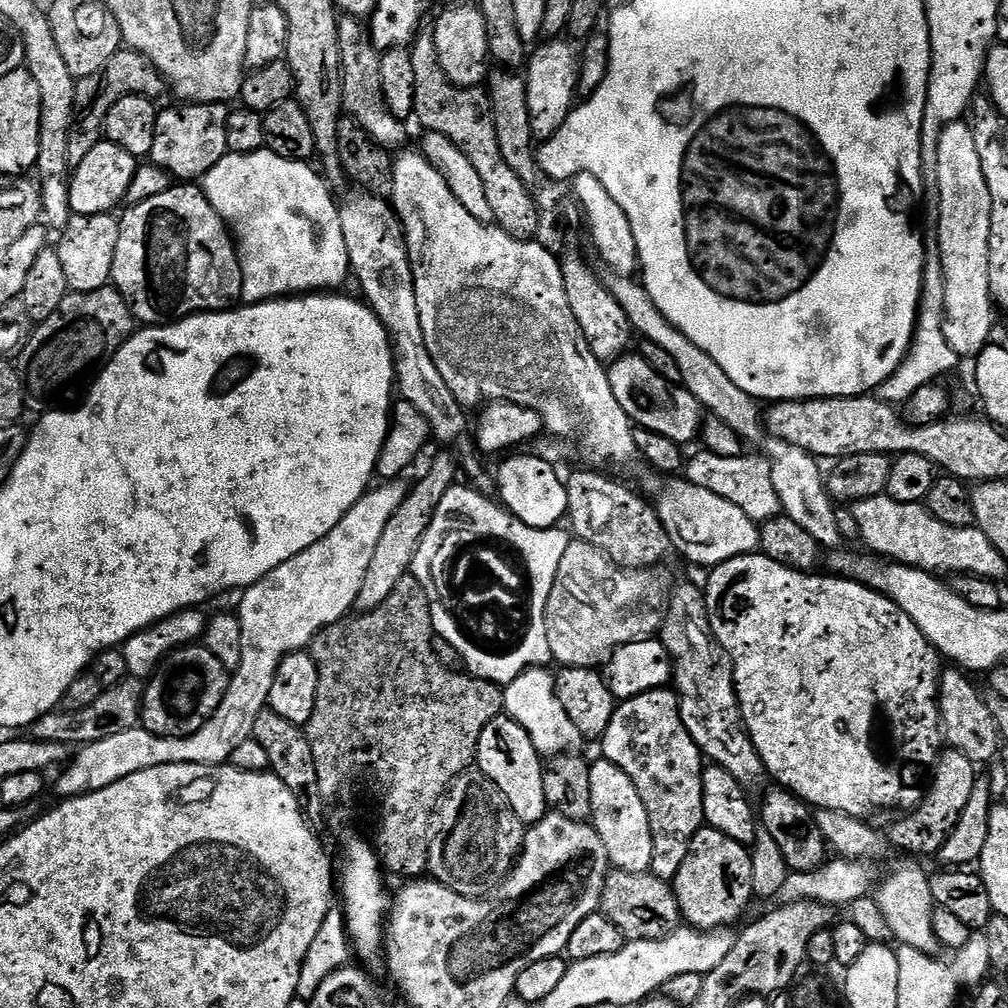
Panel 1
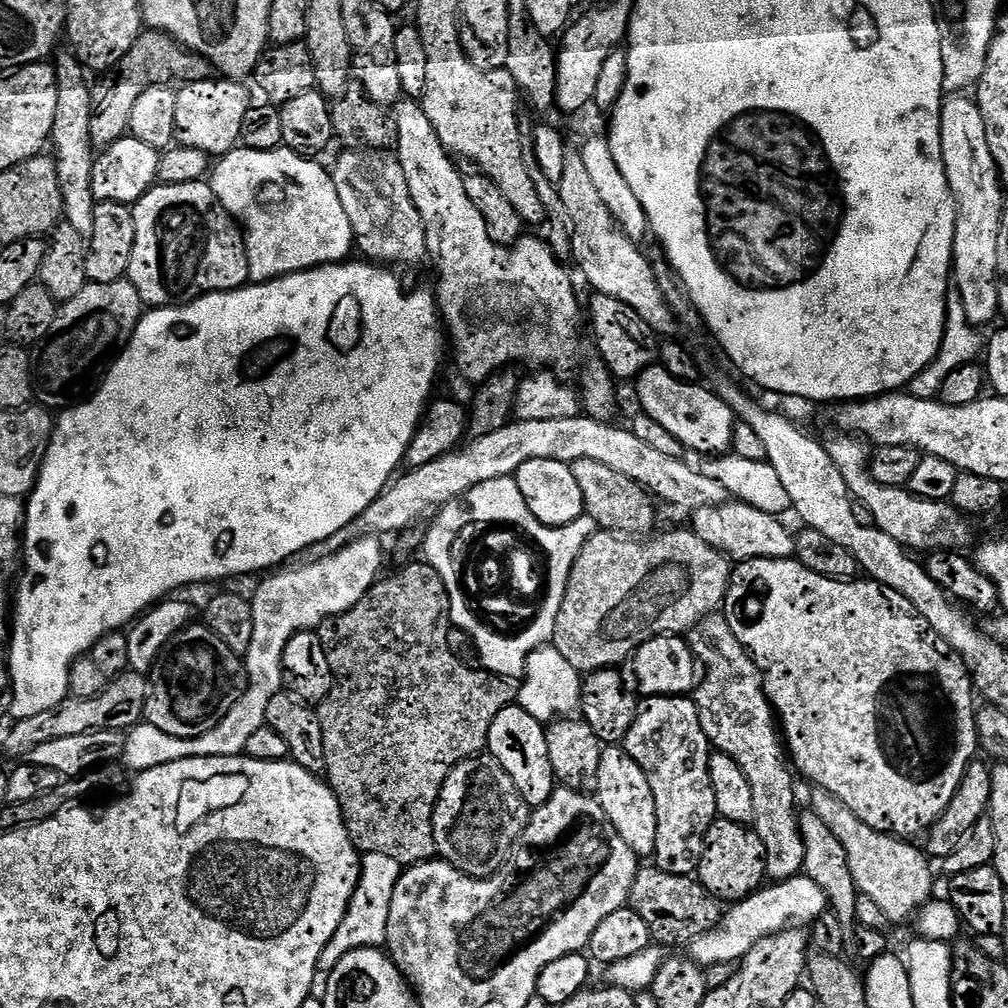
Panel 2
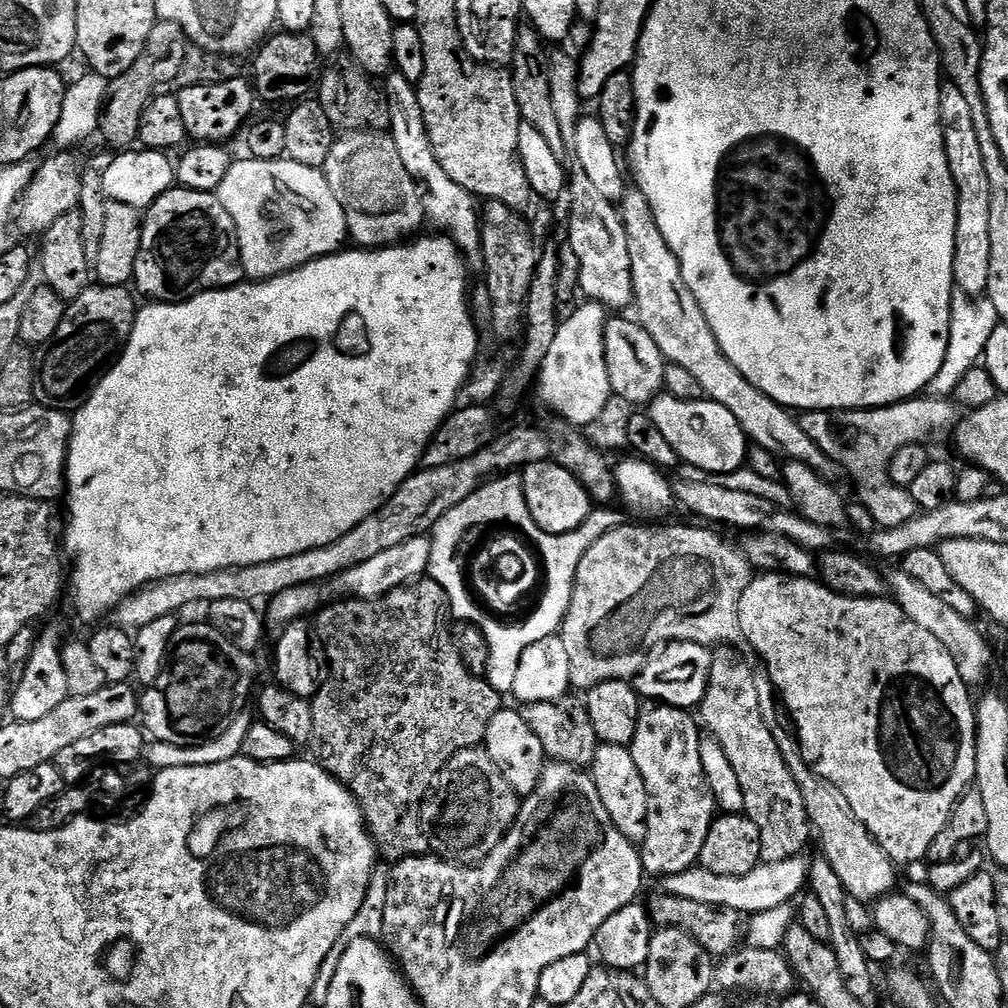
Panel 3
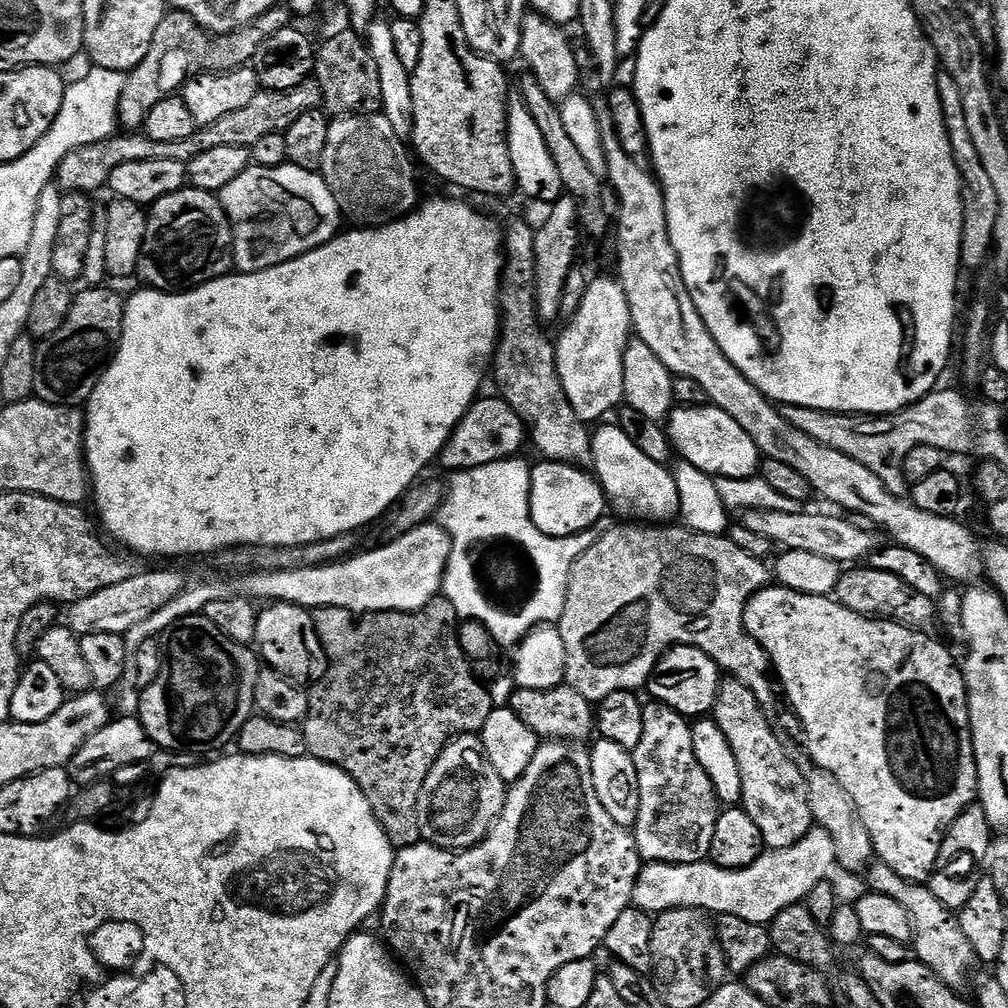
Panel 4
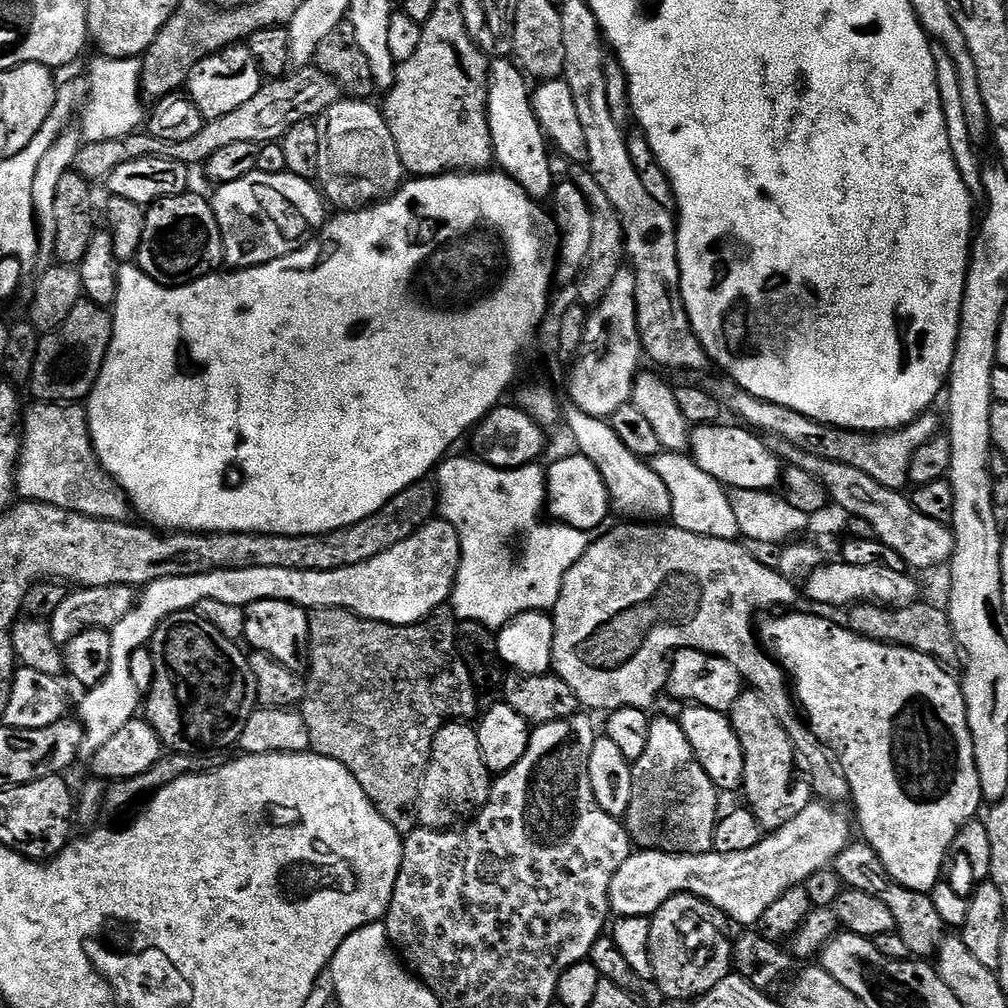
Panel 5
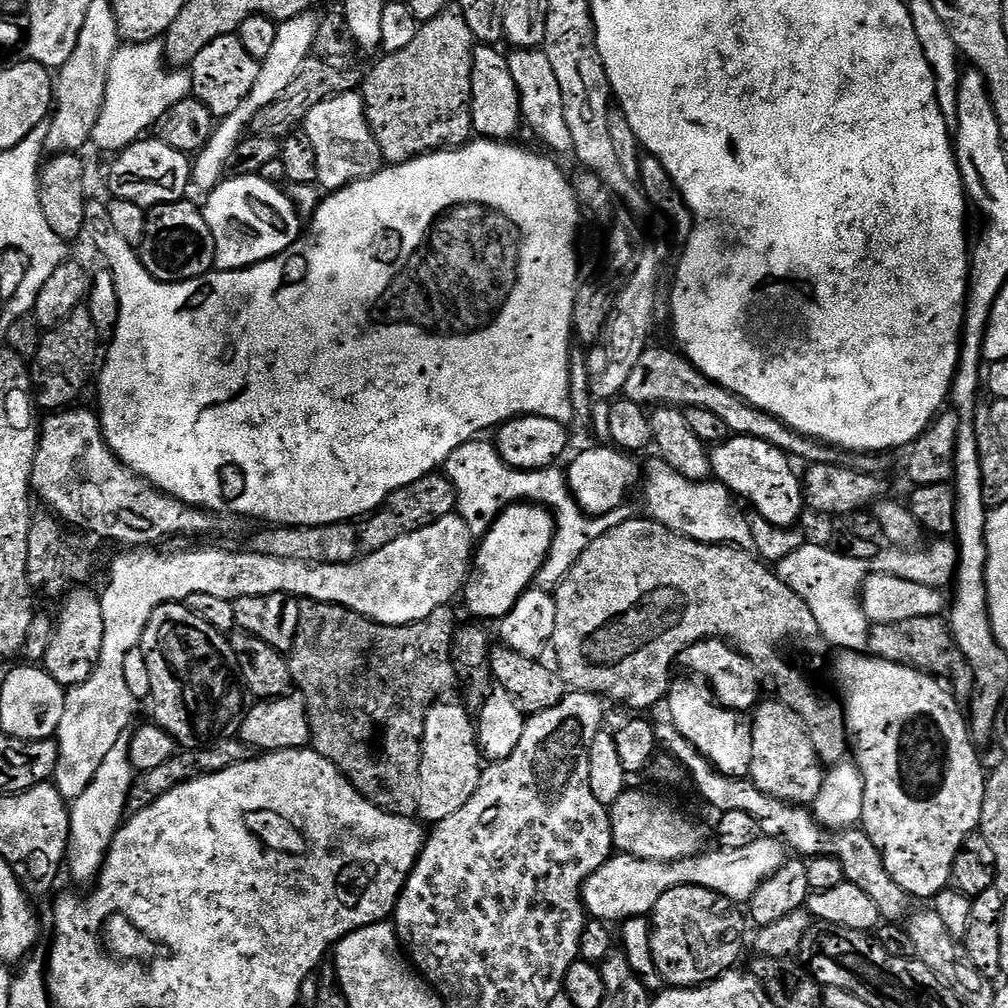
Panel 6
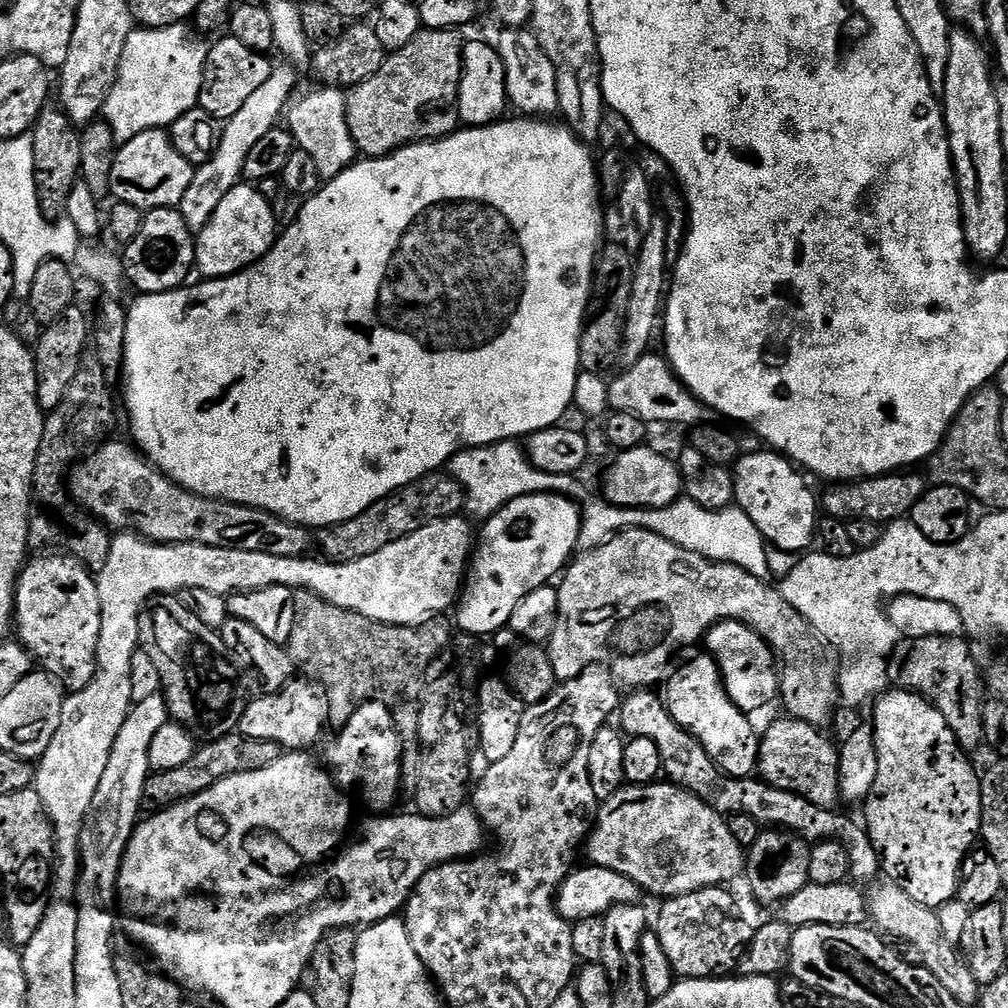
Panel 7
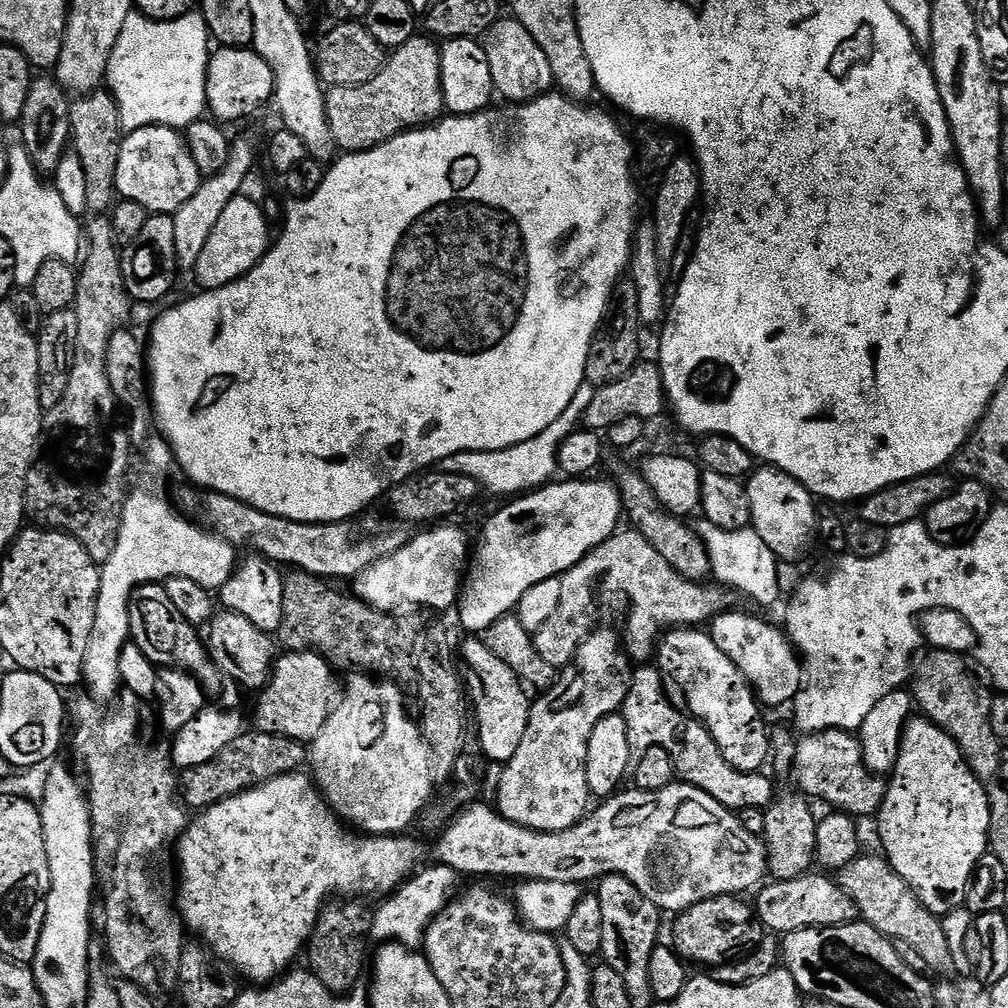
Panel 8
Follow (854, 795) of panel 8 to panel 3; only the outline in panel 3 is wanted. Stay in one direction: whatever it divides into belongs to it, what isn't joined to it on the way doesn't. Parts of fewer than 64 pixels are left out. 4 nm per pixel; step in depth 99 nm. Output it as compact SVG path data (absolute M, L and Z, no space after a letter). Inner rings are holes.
M720 646L712 652L712 669L704 699L698 705L698 720L703 731L717 740L722 750L726 750L732 776L744 799L743 815L749 816L754 826L761 829L765 827L764 820L781 816L788 823L791 851L800 854L805 851L803 848L807 846L808 839L814 836L806 814L806 802L802 802L802 790L798 790L798 782L794 782L794 774L790 774L790 766L786 766L786 758L782 758L778 742L774 742L770 730L766 730L766 722L758 706L758 681L734 649L732 646Z

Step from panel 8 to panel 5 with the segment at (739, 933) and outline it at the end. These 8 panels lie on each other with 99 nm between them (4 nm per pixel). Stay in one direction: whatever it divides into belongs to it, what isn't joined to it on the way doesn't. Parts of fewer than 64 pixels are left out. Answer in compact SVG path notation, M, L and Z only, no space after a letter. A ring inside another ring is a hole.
M675 896L667 900L659 910L650 917L650 966L652 980L656 988L668 1000L688 1000L695 1002L699 996L705 996L718 982L725 980L733 971L732 945L733 937L728 937L724 927L730 924L728 915L718 906L706 902L697 896Z

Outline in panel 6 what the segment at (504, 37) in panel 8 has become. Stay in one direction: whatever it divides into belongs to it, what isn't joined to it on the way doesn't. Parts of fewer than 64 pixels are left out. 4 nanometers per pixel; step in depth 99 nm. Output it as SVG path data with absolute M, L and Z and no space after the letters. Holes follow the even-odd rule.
M540 48L515 49L507 53L510 74L514 74L514 84L520 91L520 110L523 123L552 152L572 152L574 138L570 136L570 126L566 126L566 106L562 98L562 86L550 66L550 58Z

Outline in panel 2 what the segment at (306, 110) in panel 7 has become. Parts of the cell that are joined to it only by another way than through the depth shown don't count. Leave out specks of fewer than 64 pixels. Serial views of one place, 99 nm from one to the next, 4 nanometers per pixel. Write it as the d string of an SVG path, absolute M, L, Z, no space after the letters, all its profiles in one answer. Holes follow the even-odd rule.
M359 150L360 152L344 152L336 160L336 165L331 165L330 171L334 190L338 190L338 198L342 198L342 207L346 210L346 218L350 218L352 227L352 239L361 257L367 258L372 262L379 262L384 266L396 266L392 264L416 264L420 259L428 256L428 247L426 246L426 226L422 222L422 214L418 214L418 206L414 206L414 198L410 198L410 186L406 186L406 174L395 155L389 154L384 150Z

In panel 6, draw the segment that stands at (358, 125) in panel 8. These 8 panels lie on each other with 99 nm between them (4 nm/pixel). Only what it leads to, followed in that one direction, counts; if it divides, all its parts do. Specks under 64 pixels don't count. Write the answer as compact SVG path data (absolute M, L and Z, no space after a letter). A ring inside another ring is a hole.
M450 6L438 18L421 24L420 33L406 50L385 55L362 80L364 109L374 138L389 165L405 164L429 152L462 148L473 139L472 131L472 53L474 37L458 6Z

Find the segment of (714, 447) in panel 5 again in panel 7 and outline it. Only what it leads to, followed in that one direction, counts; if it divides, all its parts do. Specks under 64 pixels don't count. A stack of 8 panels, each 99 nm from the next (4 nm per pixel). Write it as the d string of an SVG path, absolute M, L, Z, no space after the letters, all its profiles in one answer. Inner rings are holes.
M752 452L741 455L734 465L736 482L735 503L765 538L781 552L807 551L818 526L818 496L808 489L808 484L796 473L796 468L776 452Z

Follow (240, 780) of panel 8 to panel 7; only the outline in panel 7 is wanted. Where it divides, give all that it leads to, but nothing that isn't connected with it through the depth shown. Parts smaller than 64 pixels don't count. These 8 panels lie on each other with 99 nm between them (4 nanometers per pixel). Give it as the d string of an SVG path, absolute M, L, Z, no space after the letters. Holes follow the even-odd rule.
M236 730L217 735L215 738L201 743L197 747L196 753L190 758L190 762L184 763L183 766L177 766L174 770L152 772L144 787L143 807L148 810L169 808L194 794L202 794L202 790L210 790L210 786L222 782L222 778L230 778L234 774L243 772L262 770L266 766L270 766L270 762L274 762L280 755L282 755L282 749L279 744L266 742L262 738L241 736Z

